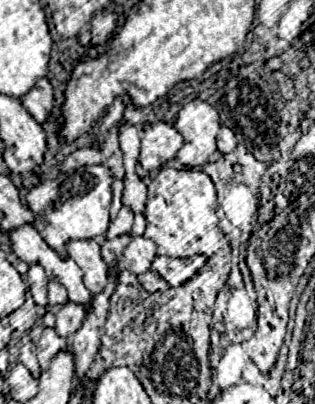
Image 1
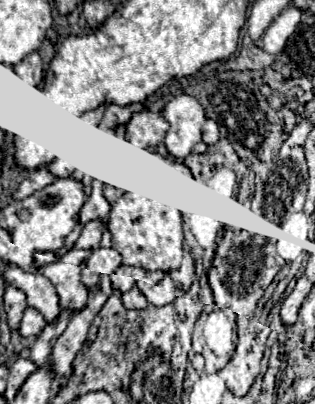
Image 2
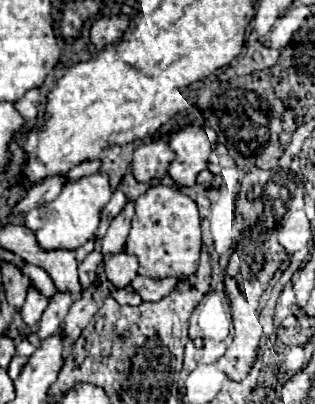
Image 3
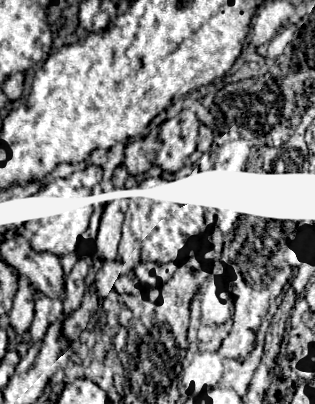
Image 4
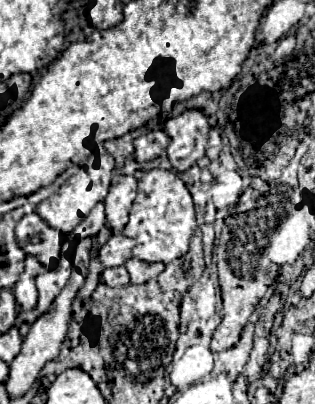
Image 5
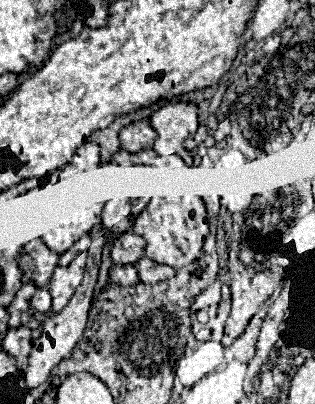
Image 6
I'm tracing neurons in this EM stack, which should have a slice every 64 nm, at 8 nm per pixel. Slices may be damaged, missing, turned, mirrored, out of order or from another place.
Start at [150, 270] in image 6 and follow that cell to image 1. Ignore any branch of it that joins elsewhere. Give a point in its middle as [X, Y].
[176, 272]

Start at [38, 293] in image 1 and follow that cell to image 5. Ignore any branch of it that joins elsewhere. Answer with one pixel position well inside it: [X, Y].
[5, 255]

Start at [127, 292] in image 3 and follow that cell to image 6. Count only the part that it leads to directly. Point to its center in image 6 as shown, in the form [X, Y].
[123, 274]

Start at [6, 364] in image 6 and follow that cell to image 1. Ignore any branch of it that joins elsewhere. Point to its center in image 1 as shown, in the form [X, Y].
[24, 386]

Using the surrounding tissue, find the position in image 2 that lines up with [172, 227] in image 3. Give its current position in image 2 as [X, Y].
[152, 222]

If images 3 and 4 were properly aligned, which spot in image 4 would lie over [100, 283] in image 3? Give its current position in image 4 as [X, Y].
[90, 297]

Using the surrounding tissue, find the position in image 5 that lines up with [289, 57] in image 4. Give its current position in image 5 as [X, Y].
[283, 79]

